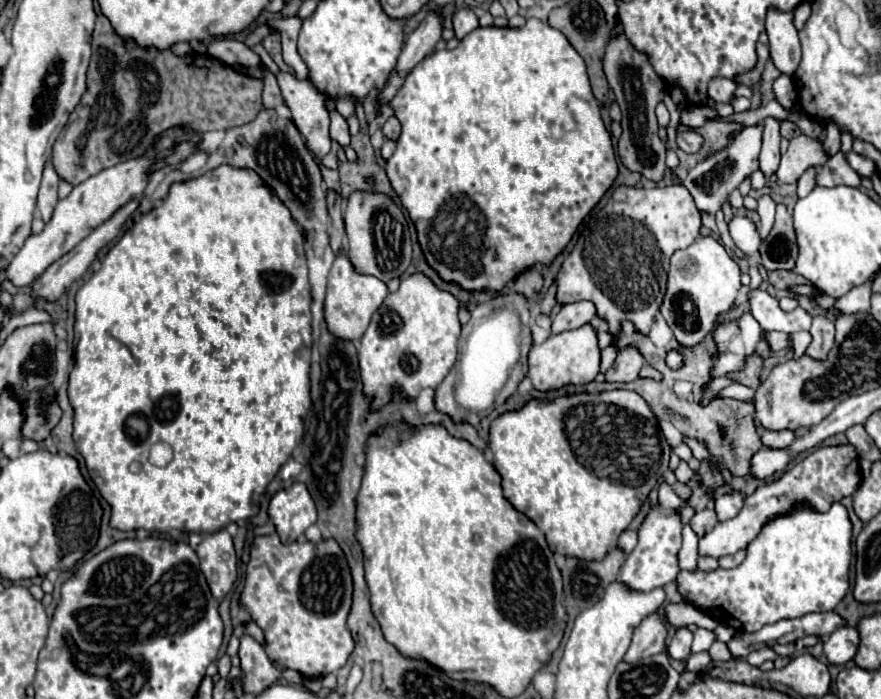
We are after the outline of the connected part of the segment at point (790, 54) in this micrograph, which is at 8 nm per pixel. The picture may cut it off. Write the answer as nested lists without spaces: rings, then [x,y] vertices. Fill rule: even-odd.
[[[768,9],[766,35],[770,39],[770,57],[784,75],[794,75],[800,65],[800,41],[794,27],[794,11]]]

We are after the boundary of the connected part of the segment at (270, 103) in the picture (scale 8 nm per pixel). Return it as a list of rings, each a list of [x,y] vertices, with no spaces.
[[[252,69],[250,75],[264,77],[264,107],[276,107],[276,105],[284,103],[278,81],[276,81],[276,77],[272,73],[260,73],[258,69]]]

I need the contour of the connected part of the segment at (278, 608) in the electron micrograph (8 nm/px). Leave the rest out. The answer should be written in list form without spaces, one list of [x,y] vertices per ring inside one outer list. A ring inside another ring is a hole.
[[[264,535],[256,537],[250,547],[250,561],[246,571],[246,585],[242,591],[242,605],[248,607],[250,617],[258,623],[258,627],[266,635],[266,653],[280,669],[290,667],[304,677],[320,677],[326,673],[334,673],[346,665],[348,655],[354,649],[352,635],[346,627],[346,617],[352,607],[352,575],[342,553],[340,545],[334,539],[324,539],[320,543],[312,541],[294,541],[284,545],[280,537]]]

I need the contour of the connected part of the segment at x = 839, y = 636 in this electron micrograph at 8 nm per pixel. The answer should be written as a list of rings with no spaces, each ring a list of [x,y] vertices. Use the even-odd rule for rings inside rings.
[[[840,627],[822,641],[822,653],[830,663],[844,665],[856,655],[856,641],[858,637],[854,627]]]

